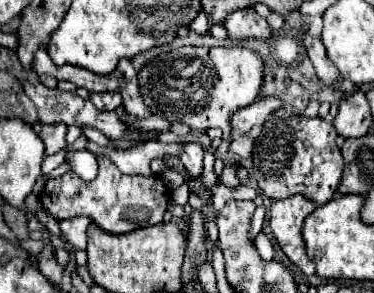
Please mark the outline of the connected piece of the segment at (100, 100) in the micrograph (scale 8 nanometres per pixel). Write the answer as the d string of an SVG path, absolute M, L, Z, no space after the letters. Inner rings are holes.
M101 92L101 94L91 94L91 102L95 104L95 108L99 110L115 110L123 104L119 92Z

